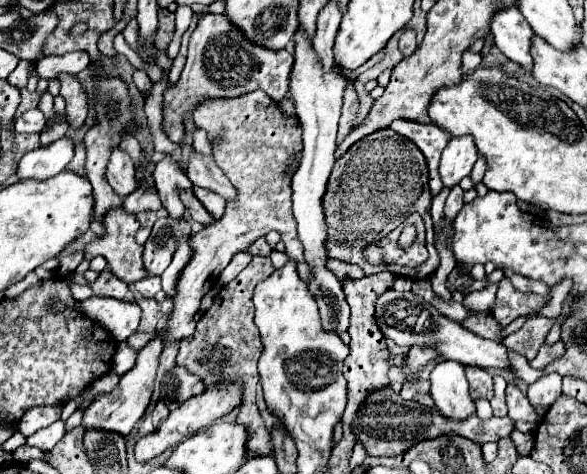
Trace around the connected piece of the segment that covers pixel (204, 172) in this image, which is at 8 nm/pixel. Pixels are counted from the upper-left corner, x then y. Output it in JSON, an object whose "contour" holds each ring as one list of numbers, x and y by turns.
{"contour":[[193,150,189,156,185,174,195,186,209,188,209,190,221,194,225,200,229,200,229,198,233,198,233,194,237,194,233,190,233,186,229,184,229,180,225,178,225,174,221,174,219,166,213,162,211,156,203,156]]}

